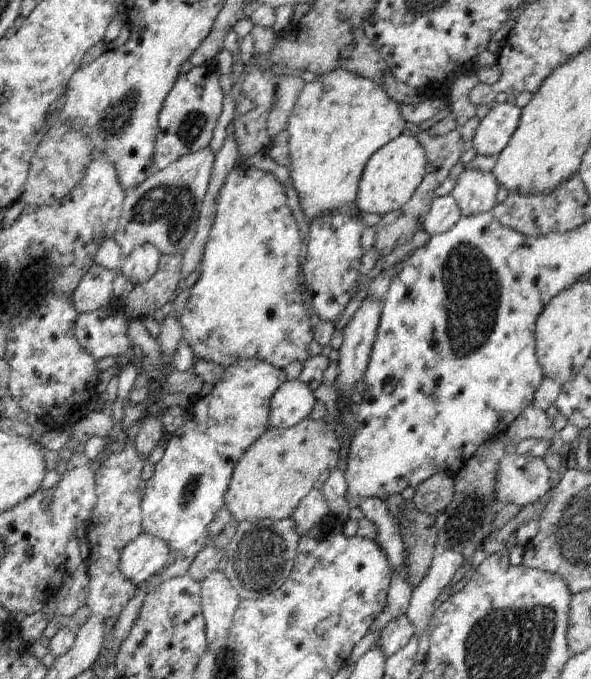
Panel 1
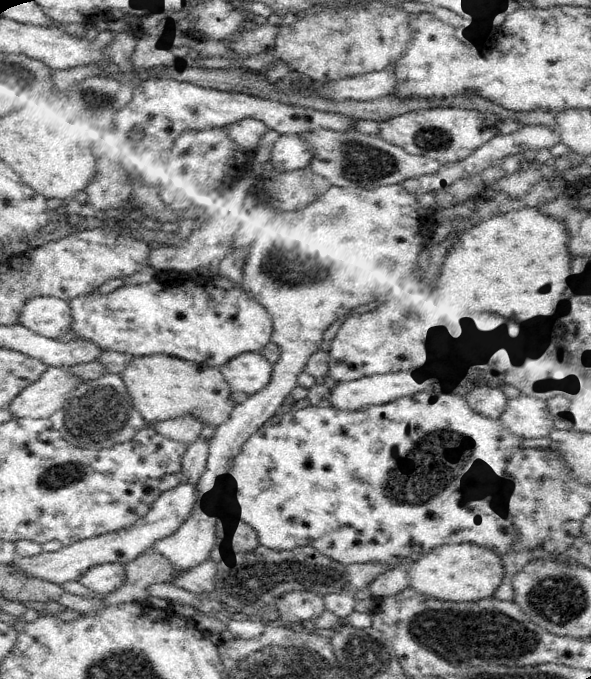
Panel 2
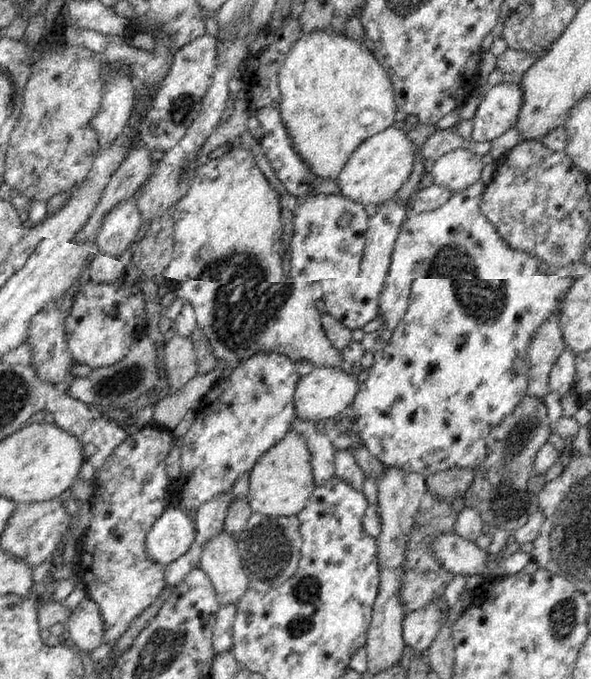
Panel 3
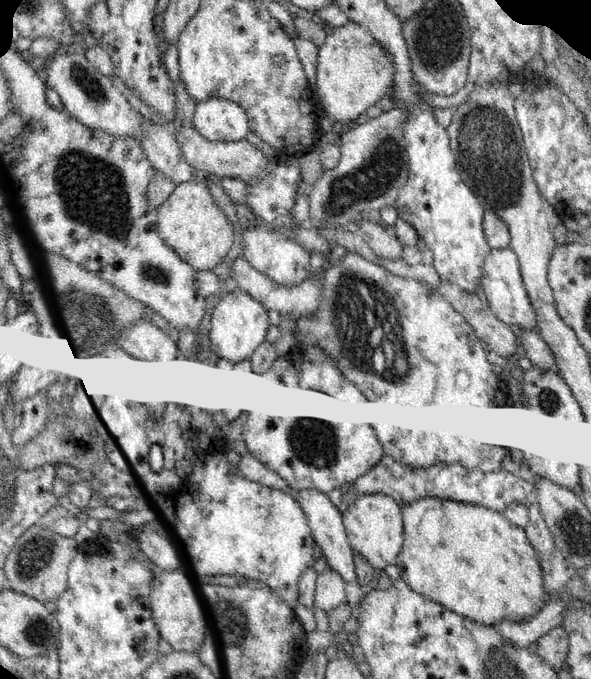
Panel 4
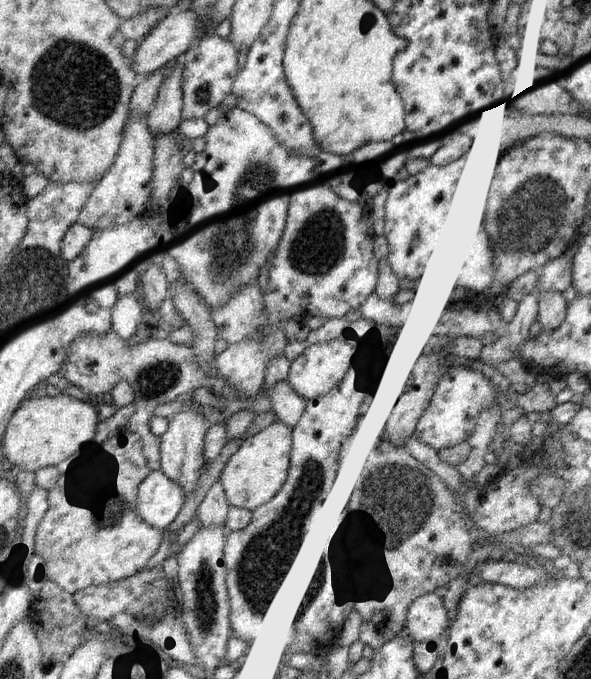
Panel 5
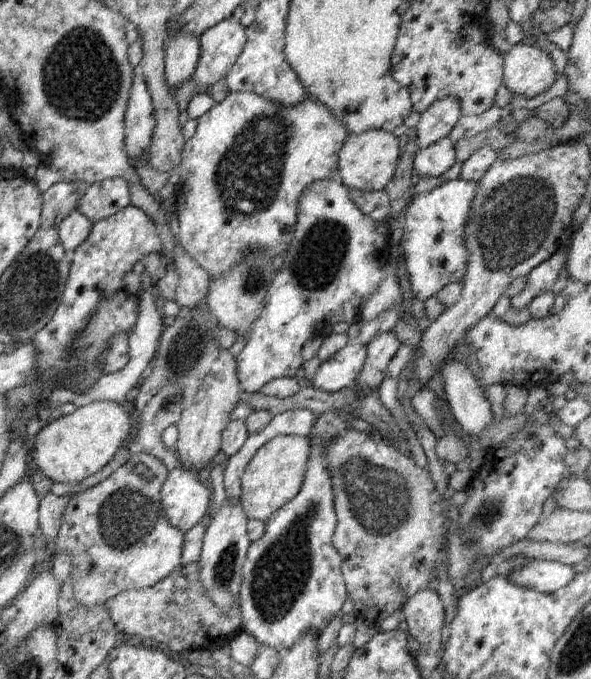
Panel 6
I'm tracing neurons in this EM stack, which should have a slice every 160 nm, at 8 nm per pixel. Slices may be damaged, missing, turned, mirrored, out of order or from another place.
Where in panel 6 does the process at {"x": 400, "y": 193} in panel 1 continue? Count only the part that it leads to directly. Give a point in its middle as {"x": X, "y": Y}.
{"x": 367, "y": 162}

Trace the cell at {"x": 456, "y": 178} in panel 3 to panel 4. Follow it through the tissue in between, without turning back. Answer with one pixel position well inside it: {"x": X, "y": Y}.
{"x": 329, "y": 593}

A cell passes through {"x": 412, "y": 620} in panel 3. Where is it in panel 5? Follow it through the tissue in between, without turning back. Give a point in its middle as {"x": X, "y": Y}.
{"x": 427, "y": 619}

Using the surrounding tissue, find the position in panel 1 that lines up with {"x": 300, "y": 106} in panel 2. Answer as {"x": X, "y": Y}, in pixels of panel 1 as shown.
{"x": 99, "y": 218}

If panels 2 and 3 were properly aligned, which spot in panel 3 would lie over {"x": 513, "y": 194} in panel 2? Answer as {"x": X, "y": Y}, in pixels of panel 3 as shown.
{"x": 267, "y": 74}

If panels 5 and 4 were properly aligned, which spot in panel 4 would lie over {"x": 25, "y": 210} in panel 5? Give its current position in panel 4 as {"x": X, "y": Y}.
{"x": 555, "y": 211}

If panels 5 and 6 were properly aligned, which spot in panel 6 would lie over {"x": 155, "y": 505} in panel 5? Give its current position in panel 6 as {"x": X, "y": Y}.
{"x": 173, "y": 517}

